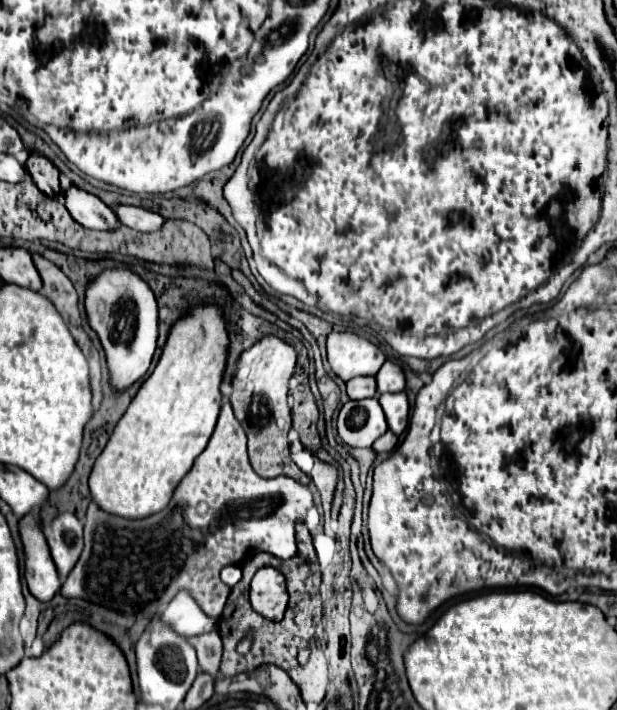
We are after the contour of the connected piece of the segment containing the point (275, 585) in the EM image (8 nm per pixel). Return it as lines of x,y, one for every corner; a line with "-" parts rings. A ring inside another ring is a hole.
261,568
251,580
251,606
269,620
281,620
287,606
285,578
275,568

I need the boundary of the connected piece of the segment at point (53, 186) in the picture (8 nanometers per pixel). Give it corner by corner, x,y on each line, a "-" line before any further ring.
31,154
27,160
27,172
35,180
37,188
47,196
61,196
63,188
59,182
59,170
43,156

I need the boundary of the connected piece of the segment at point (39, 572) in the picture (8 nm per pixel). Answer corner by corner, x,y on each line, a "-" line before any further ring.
25,516
19,520
21,526
21,538
27,554
25,562
25,578
29,592
39,600
39,602
49,602
61,588
57,568
51,560
49,546
45,542
45,536
39,528
39,522
35,526
29,526
31,516

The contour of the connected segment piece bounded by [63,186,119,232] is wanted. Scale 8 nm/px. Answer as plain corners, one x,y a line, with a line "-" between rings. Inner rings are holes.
71,186
69,190
65,190
63,198
65,198
65,206
71,212
71,216
75,218
75,222
85,226
87,230
107,232
107,230
119,228
119,218
97,196
83,192
77,186

